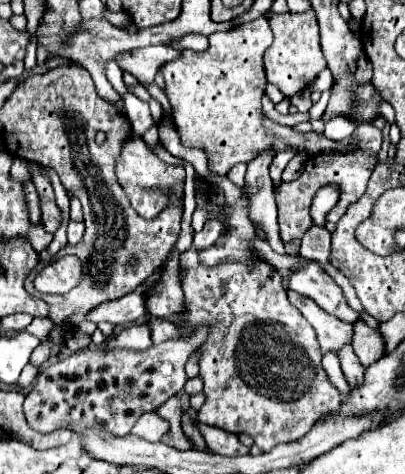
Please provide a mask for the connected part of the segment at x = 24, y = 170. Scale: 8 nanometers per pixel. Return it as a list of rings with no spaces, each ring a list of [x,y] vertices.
[[[18,156],[15,157],[10,170],[11,178],[14,181],[31,181],[30,174],[28,172],[28,161],[23,158],[18,158]]]

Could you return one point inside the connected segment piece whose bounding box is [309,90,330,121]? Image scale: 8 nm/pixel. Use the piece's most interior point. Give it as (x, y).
(318, 108)

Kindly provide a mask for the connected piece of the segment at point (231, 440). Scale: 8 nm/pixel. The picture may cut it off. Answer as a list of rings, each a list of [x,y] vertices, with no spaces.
[[[198,424],[204,438],[206,438],[206,444],[208,444],[208,450],[210,452],[216,452],[216,454],[224,454],[224,456],[240,456],[240,454],[248,454],[250,448],[244,446],[236,434],[228,434],[224,430],[218,430],[218,428],[210,428],[210,426],[204,426],[204,424]]]

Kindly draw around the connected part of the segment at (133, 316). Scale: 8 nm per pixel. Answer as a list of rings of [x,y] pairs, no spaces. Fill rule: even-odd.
[[[138,286],[124,298],[118,298],[114,302],[104,302],[98,308],[94,308],[88,314],[88,320],[92,322],[112,322],[112,324],[134,324],[134,322],[144,322],[146,310],[144,310],[144,298],[148,296],[150,286]]]

